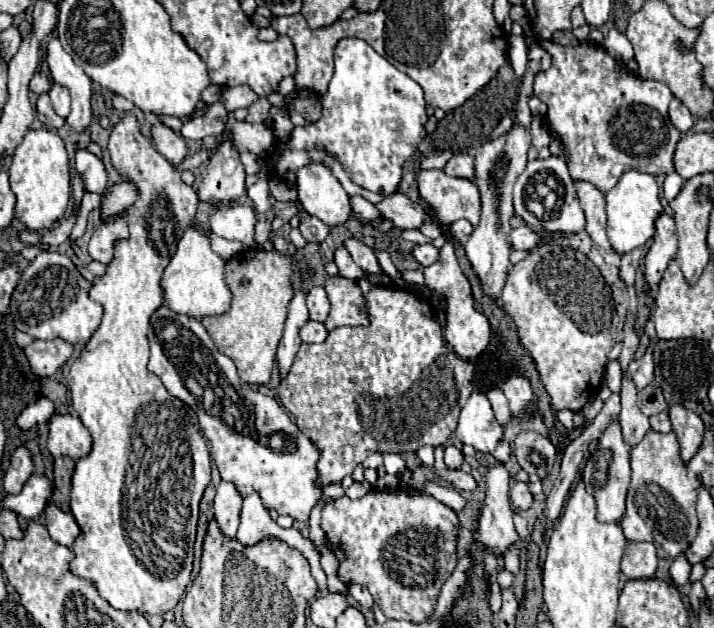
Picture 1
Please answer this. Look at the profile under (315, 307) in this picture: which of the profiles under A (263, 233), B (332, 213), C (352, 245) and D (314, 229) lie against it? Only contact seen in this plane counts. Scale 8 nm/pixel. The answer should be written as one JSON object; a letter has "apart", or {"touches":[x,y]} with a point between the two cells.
{"A":"apart","B":"apart","C":"apart","D":"apart"}

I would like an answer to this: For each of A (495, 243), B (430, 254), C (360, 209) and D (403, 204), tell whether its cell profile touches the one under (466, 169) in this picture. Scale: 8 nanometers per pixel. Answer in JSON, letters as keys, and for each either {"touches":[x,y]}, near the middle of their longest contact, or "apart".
{"A":{"touches":[473,167]},"B":"apart","C":"apart","D":"apart"}

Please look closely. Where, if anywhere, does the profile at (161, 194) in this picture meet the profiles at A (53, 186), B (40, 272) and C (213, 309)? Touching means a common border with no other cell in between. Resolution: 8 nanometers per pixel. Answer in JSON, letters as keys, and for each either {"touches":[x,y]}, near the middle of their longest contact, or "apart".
{"A":"apart","B":{"touches":[102,311]},"C":{"touches":[170,260]}}

